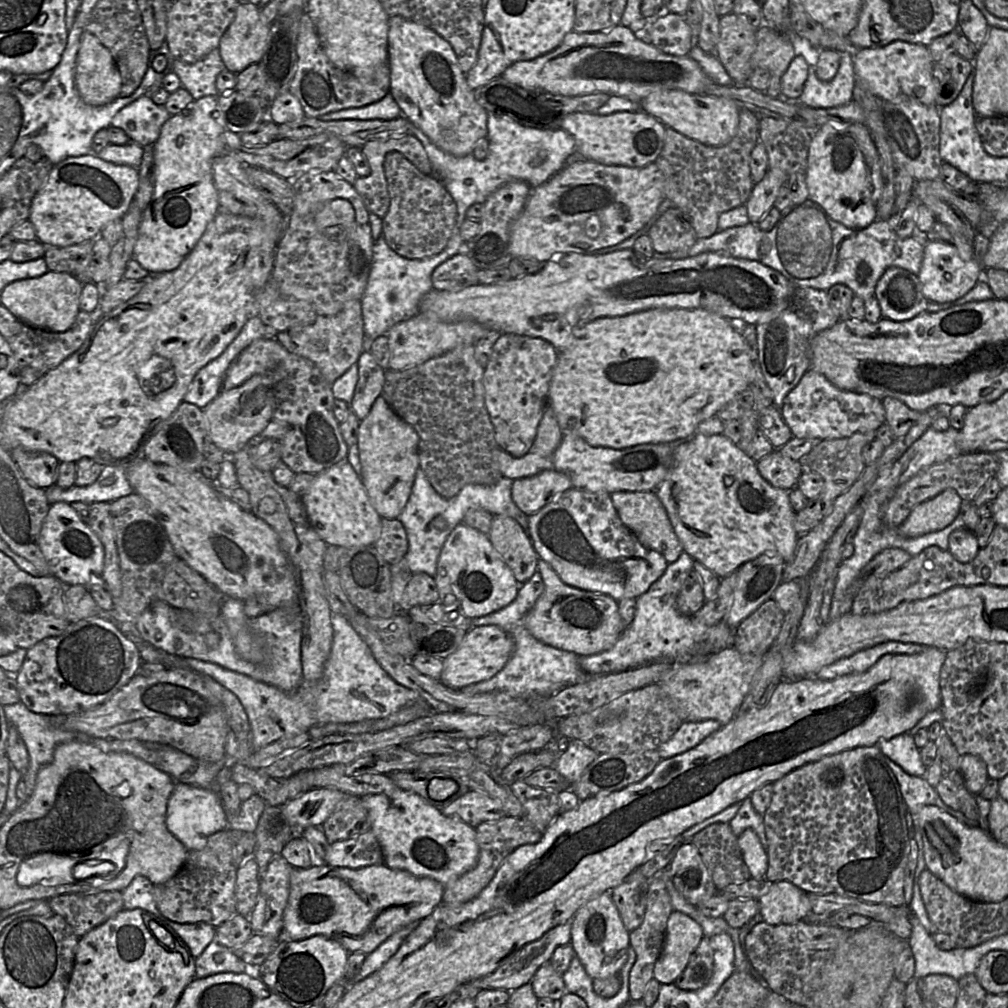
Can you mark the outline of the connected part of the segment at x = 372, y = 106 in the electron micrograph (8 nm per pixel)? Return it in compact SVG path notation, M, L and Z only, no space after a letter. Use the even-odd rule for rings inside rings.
M388 93L382 99L360 107L345 108L319 117L322 121L334 120L391 120L402 116L402 111L393 96Z

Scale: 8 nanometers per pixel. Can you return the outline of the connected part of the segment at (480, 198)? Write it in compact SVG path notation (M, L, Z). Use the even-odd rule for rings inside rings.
M488 113L488 155L478 160L473 154L457 157L437 147L424 132L410 122L410 134L422 143L433 168L433 175L445 186L457 206L456 225L467 218L466 211L474 203L482 203L502 185L524 181L532 189L548 181L569 163L575 153L575 139L567 131L541 130L521 125L510 117Z

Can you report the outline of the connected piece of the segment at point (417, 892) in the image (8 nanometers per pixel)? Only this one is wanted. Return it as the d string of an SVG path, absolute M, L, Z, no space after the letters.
M325 863L313 864L308 868L293 868L290 877L290 892L287 906L283 915L283 938L289 940L301 940L312 936L325 936L341 943L349 952L358 951L369 954L384 942L393 933L402 927L427 917L442 902L445 885L430 877L416 876L407 871L392 869L386 864L374 864L361 868L349 868L330 866Z

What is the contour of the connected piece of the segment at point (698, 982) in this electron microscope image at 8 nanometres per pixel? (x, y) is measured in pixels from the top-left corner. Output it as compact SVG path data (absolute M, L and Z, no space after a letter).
M703 937L695 951L691 954L684 971L674 982L679 989L695 991L703 988L713 974L714 951L709 938Z

